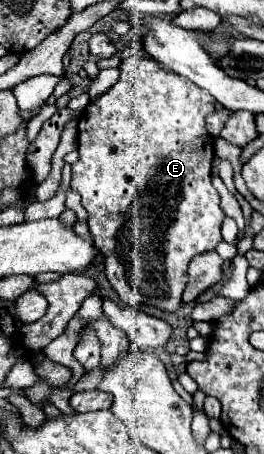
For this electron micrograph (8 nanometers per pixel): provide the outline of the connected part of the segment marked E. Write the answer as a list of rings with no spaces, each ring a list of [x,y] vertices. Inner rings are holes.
[[[141,55],[127,57],[121,61],[119,69],[121,69],[119,81],[107,93],[89,101],[87,109],[83,111],[83,115],[79,119],[79,155],[81,155],[81,159],[73,165],[71,189],[81,195],[81,203],[89,213],[87,223],[89,223],[89,231],[93,235],[95,247],[101,251],[101,255],[105,259],[105,275],[107,275],[111,287],[121,297],[121,301],[125,301],[131,307],[149,303],[161,311],[177,311],[177,307],[181,303],[181,293],[187,283],[189,261],[199,253],[211,251],[219,241],[223,241],[221,223],[225,219],[225,213],[221,209],[219,193],[211,183],[211,163],[213,163],[211,159],[215,157],[215,149],[213,149],[215,141],[209,135],[207,123],[205,123],[207,115],[211,115],[215,111],[215,99],[207,91],[203,91],[201,87],[191,83],[189,79],[185,79],[173,71],[165,71],[163,67],[159,67],[159,63],[155,59],[149,59],[149,57],[141,57]]]

